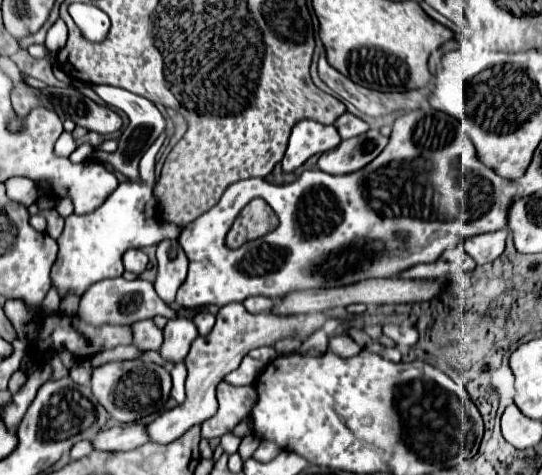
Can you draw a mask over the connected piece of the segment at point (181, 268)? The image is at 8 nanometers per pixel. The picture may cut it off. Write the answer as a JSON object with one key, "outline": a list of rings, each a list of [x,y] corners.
{"outline":[[[164,240],[158,244],[158,274],[154,288],[164,302],[174,302],[174,294],[186,280],[188,258],[176,240]]]}

